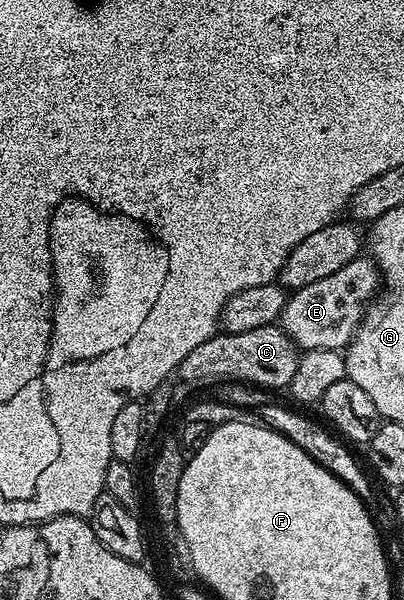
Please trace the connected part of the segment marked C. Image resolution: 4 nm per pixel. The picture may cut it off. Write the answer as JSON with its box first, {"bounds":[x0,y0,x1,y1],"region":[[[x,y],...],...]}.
{"bounds":[178,324,301,392],"region":[[[279,324],[265,328],[253,328],[253,332],[229,334],[217,332],[205,344],[200,344],[181,360],[178,377],[187,382],[199,382],[202,378],[230,380],[260,387],[267,392],[290,387],[297,372],[301,350]]]}

